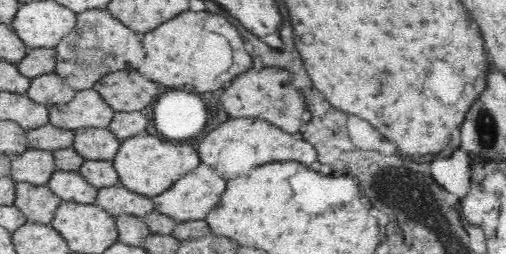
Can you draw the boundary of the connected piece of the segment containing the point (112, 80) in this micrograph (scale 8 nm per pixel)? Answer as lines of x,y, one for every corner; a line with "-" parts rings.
126,69
102,76
92,89
115,112
140,112
157,100
159,87
137,69

